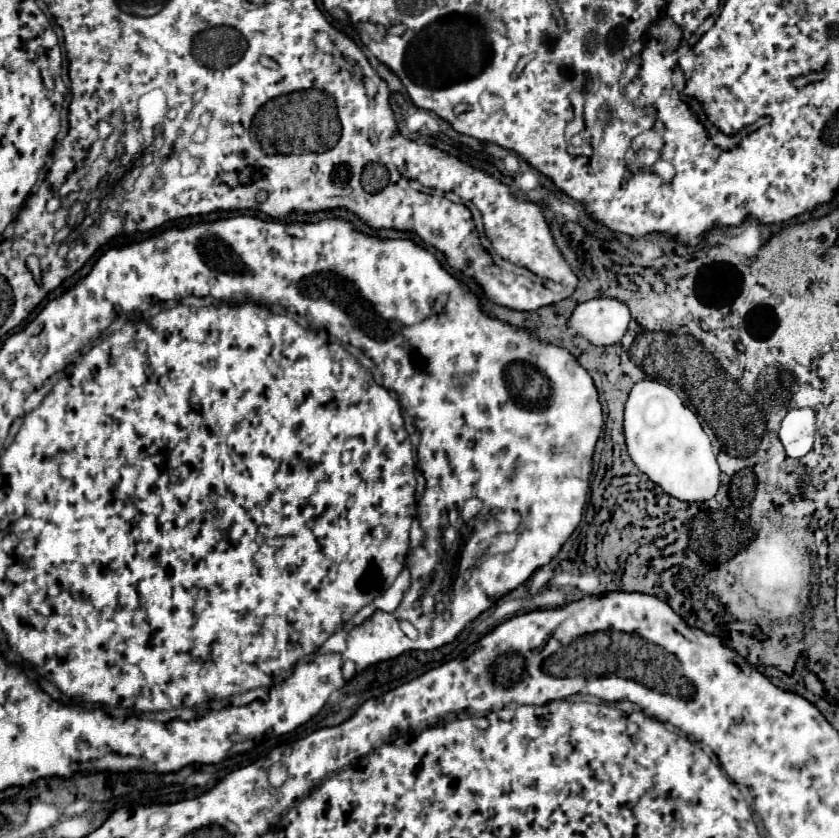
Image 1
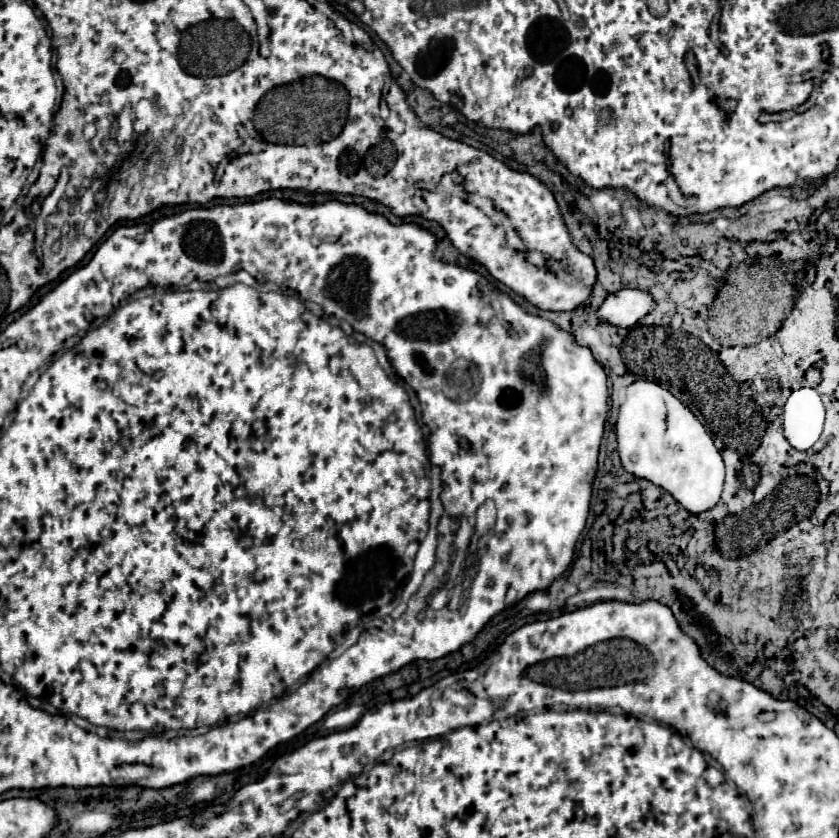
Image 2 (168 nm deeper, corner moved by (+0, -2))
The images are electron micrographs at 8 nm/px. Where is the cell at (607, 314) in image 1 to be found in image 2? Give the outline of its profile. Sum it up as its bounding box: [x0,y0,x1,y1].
[598,289,656,327]

